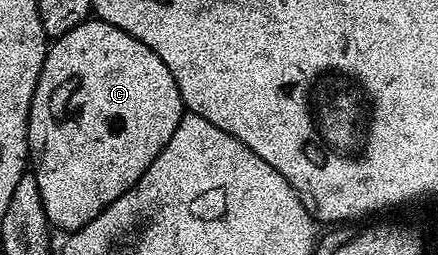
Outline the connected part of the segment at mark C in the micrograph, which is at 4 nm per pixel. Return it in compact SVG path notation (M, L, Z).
M88 19L82 21L77 27L73 27L73 31L65 31L65 35L54 38L50 42L47 58L41 67L41 75L37 79L37 91L33 95L33 103L29 111L29 139L27 140L29 161L33 166L37 187L40 188L42 207L50 224L56 230L57 228L63 229L62 231L80 229L85 227L85 223L97 219L97 215L101 215L101 211L105 207L109 207L109 203L121 199L121 195L125 195L125 191L132 189L137 183L137 179L141 179L141 175L145 175L149 163L153 163L153 159L157 159L157 155L161 155L165 143L169 143L169 139L173 139L173 131L177 131L177 123L183 117L184 112L183 100L179 94L177 83L173 79L169 67L165 67L165 63L161 63L161 55L157 55L149 47L145 47L145 43L141 43L141 39L133 39L133 35L121 31L121 27L113 27L113 23L105 23L98 19Z

